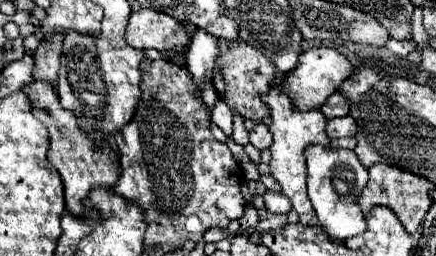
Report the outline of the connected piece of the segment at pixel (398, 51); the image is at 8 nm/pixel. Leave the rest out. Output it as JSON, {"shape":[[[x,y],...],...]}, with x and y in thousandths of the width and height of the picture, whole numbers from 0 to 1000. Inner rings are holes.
{"shape":[[[894,148],[885,164],[883,184],[899,207],[929,227],[938,207],[954,191],[956,172],[950,164],[950,156],[911,160],[901,148]]]}

